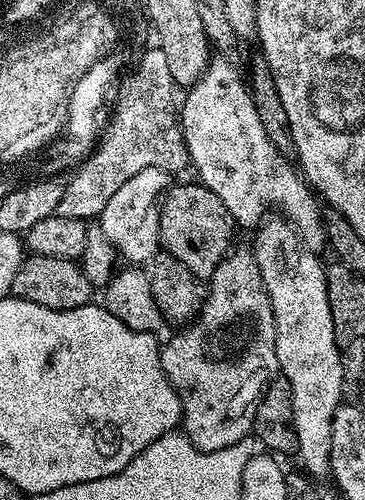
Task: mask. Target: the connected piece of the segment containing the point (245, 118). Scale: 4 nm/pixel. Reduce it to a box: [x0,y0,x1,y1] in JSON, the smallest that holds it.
[179,54,325,249]

